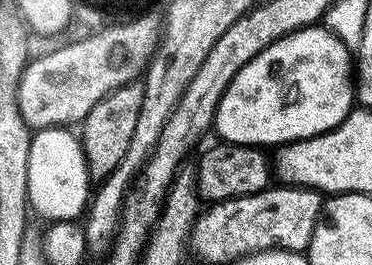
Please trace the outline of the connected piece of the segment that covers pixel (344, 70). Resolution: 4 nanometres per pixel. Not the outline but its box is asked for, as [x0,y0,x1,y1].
[214,24,356,148]

